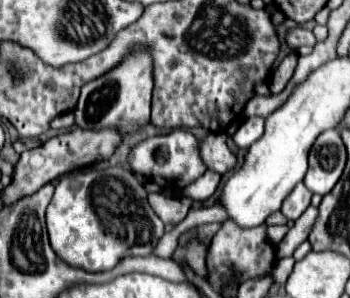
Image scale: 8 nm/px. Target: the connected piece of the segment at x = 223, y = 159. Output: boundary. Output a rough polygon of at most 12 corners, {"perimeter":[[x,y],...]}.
{"perimeter":[[224,134],[202,138],[202,160],[218,174],[236,168]]}

